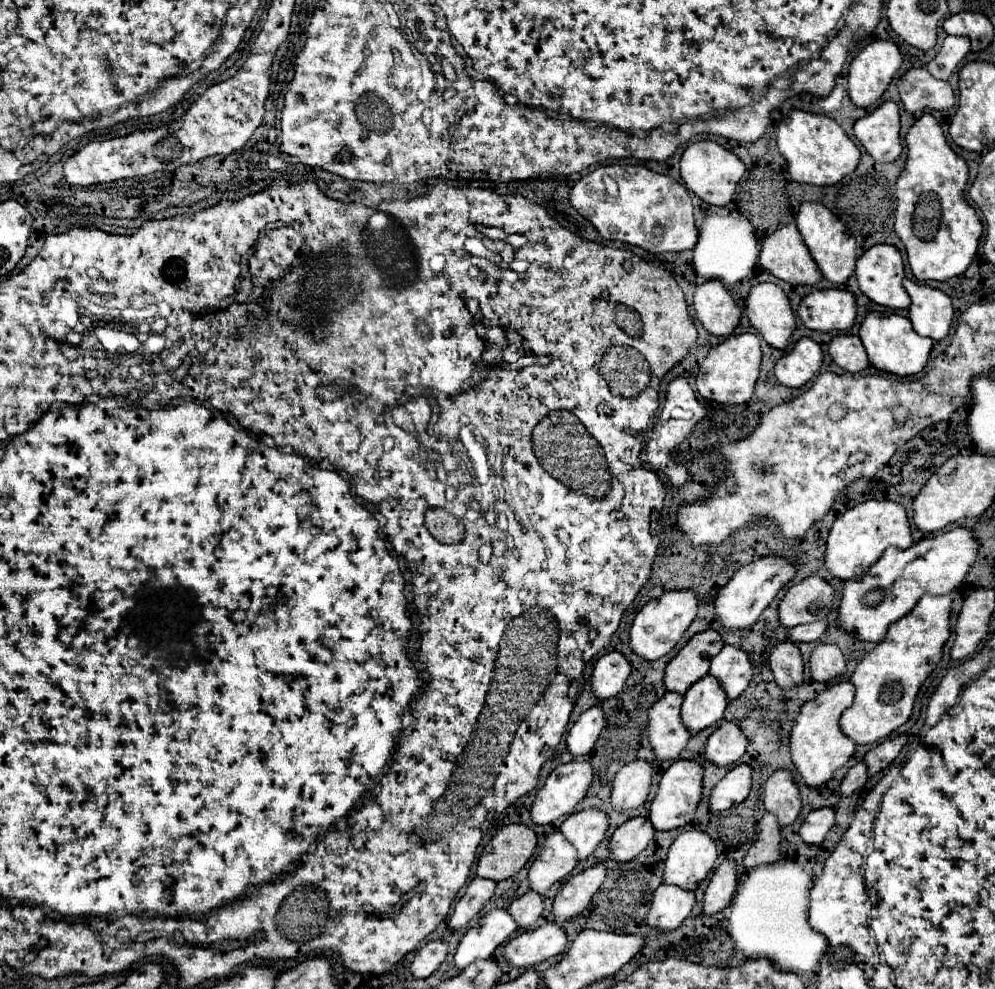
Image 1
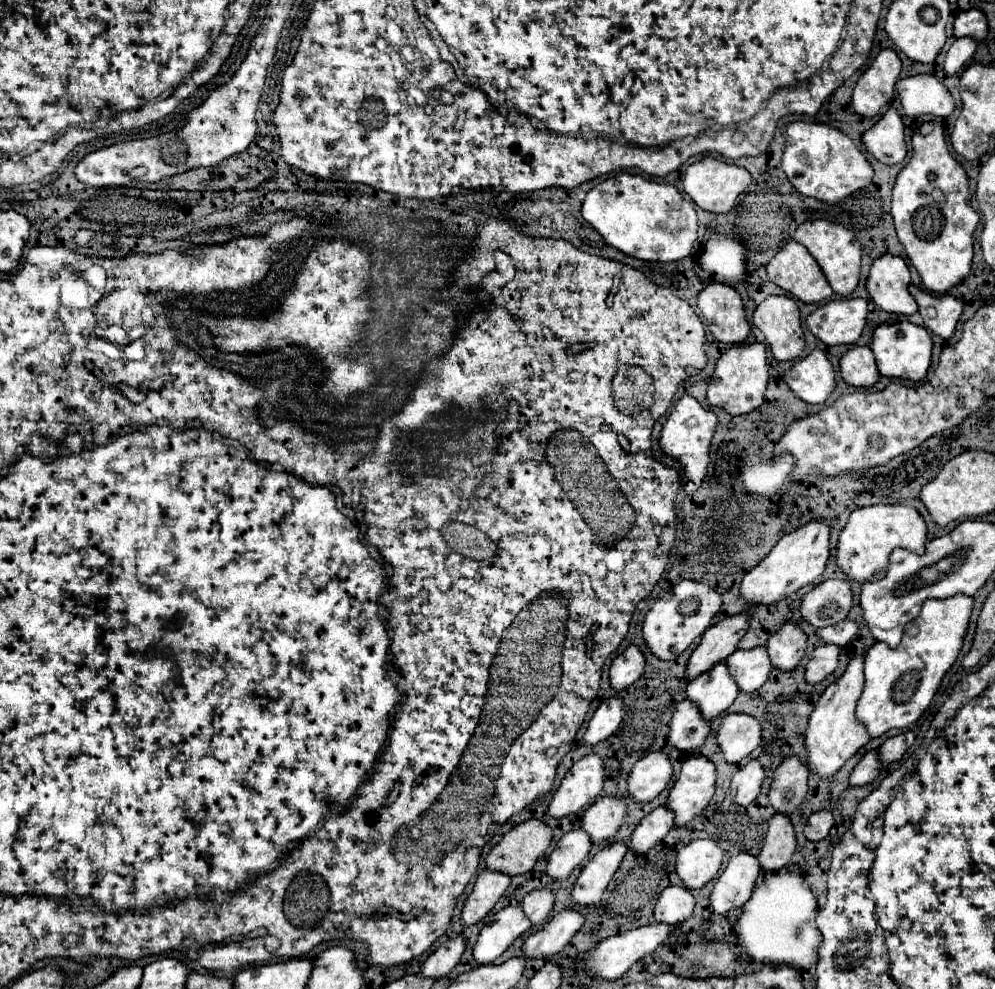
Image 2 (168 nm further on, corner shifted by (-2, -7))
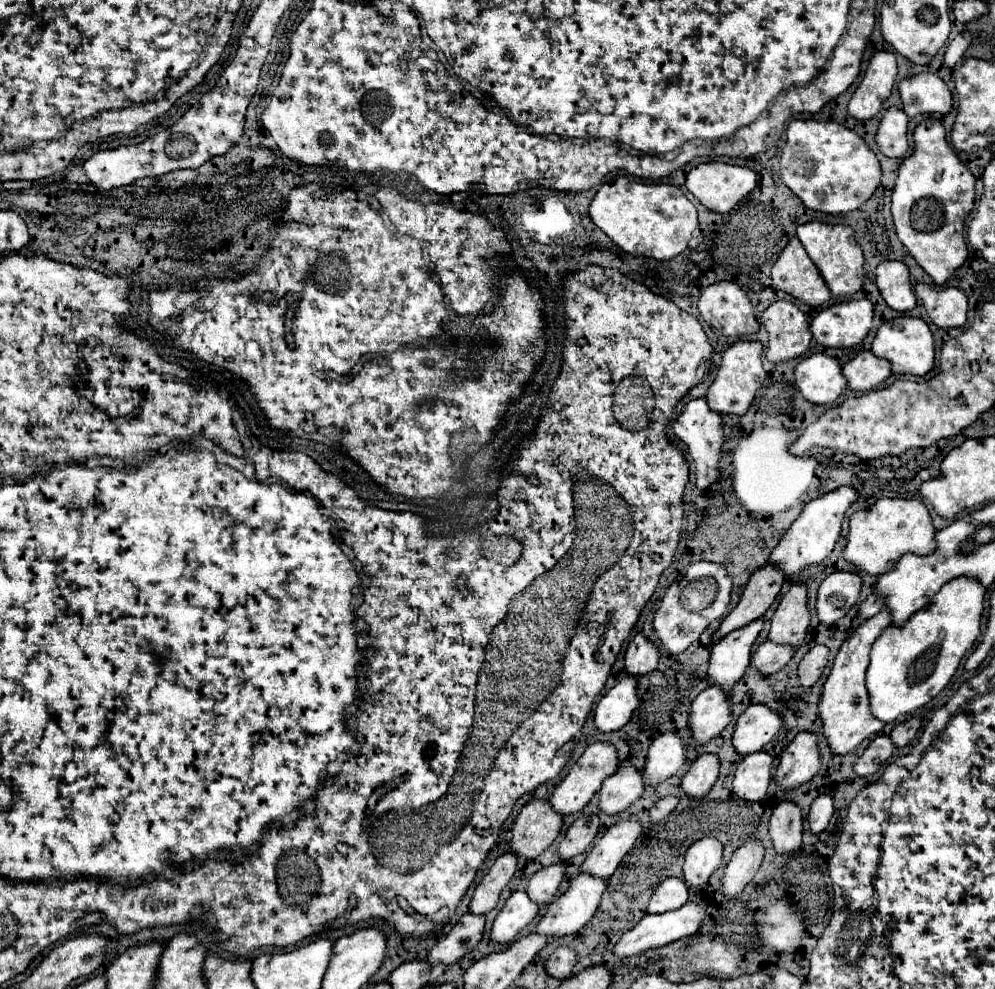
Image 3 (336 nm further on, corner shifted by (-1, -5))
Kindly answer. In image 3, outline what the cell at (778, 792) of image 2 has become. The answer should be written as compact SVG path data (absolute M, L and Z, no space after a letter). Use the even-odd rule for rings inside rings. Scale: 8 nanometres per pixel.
M799 733L781 753L773 781L781 789L795 789L819 771L819 747L813 733Z

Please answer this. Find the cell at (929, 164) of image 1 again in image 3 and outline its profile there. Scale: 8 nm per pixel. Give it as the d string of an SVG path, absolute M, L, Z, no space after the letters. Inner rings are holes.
M923 119L913 131L915 149L903 159L893 187L893 221L899 241L937 285L943 285L967 259L965 217L973 209L975 177L961 163L945 139L945 127L933 119Z

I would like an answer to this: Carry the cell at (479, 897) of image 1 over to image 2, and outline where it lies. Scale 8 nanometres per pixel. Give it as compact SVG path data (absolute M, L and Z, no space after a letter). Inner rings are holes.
M484 869L478 875L474 889L468 895L466 905L462 909L464 925L474 925L482 921L492 911L492 907L498 903L498 899L504 895L508 885L510 885L510 875Z

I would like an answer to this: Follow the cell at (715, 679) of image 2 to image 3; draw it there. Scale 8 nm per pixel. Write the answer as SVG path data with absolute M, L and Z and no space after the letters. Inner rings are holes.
M757 619L741 629L731 631L719 643L711 647L707 683L711 687L721 687L729 697L733 687L743 679L751 657L751 645L763 629L763 619Z

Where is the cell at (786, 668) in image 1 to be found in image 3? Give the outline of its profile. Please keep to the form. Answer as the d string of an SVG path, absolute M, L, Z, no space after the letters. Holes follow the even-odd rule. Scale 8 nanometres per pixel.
M793 585L779 601L773 617L769 639L781 645L799 647L805 641L809 627L809 609L807 609L807 587Z

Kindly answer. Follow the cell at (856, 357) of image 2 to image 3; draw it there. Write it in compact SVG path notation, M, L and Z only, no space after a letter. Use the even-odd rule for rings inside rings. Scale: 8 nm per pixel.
M861 351L843 365L843 377L851 391L871 391L891 375L887 359L875 357L871 351Z

